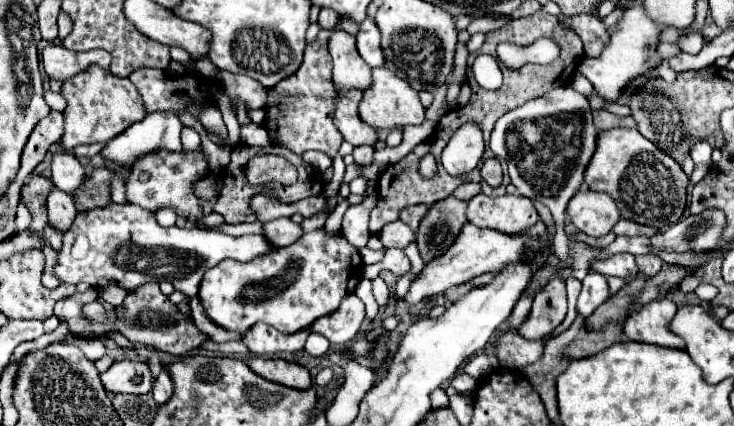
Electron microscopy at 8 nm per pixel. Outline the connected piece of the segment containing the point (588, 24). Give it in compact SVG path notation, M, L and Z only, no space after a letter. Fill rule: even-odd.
M582 13L582 15L558 15L558 21L562 23L562 27L574 31L582 41L584 41L584 51L586 55L590 57L596 57L606 41L608 41L608 31L604 27L604 23L594 17L594 15L588 15L588 13Z

